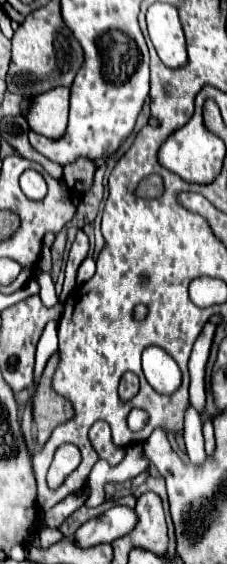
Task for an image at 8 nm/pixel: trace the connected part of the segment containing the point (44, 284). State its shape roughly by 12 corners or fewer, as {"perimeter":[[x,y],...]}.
{"perimeter":[[37,275],[39,297],[47,307],[59,303],[51,275]]}

